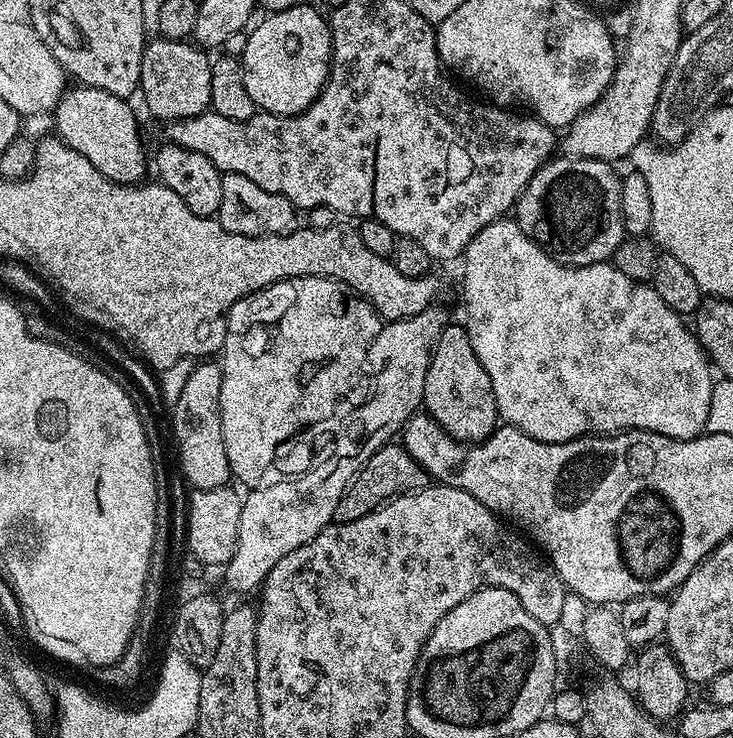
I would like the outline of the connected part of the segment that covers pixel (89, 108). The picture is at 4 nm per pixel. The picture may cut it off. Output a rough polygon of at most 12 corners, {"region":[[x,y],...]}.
{"region":[[72,87],[55,135],[106,178],[145,179],[129,101]]}

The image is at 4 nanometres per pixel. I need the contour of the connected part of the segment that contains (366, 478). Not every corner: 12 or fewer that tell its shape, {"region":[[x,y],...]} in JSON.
{"region":[[403,443],[383,444],[334,510],[338,524],[429,487]]}

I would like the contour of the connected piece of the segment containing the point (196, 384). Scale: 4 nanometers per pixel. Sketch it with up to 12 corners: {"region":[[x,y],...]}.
{"region":[[193,367],[170,408],[192,490],[233,479],[222,442],[222,370]]}

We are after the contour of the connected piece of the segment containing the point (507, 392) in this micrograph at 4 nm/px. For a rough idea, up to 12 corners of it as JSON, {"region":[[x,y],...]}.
{"region":[[515,219],[462,253],[499,419],[538,442],[708,427],[651,283]]}

